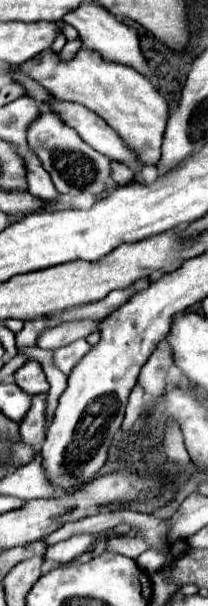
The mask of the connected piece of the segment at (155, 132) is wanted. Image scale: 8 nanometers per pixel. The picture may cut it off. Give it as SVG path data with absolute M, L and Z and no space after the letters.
M46 49L38 53L32 61L26 61L18 67L22 73L38 81L54 99L80 103L86 109L100 115L124 141L130 149L136 151L142 165L156 165L160 157L160 145L164 137L164 127L168 119L168 103L150 83L148 77L130 69L128 65L108 61L98 51L78 49L72 59L62 59L60 53Z

